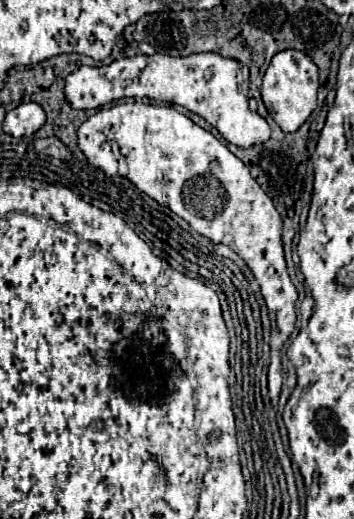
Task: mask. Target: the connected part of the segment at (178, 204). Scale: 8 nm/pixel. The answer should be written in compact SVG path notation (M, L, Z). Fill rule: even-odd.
M122 103L100 109L78 127L76 137L78 149L86 155L88 163L108 175L118 175L120 161L126 161L126 177L140 191L162 207L172 209L200 235L232 247L252 269L272 321L268 392L270 405L276 411L282 389L280 351L294 331L298 293L286 271L280 239L282 219L272 199L222 141L170 105Z

